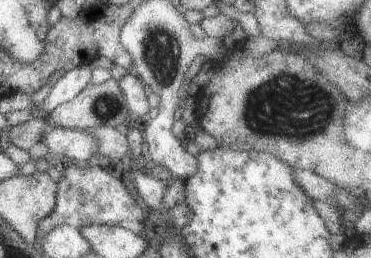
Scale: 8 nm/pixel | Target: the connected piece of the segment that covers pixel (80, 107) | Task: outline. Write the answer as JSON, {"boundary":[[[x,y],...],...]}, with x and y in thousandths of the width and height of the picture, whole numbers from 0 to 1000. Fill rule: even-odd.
{"boundary":[[[296,306],[280,326],[243,326],[232,333],[205,380],[146,419],[127,442],[127,469],[154,496],[235,500],[264,488],[313,492],[337,484],[350,453],[345,419],[345,380],[326,357],[323,322],[313,306]]]}

